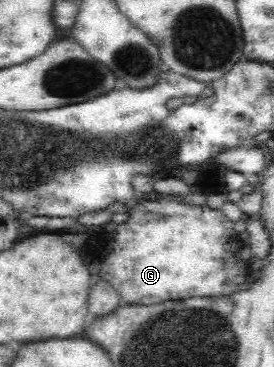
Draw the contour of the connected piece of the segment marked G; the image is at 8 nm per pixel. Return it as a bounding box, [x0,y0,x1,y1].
[99,194,249,305]

